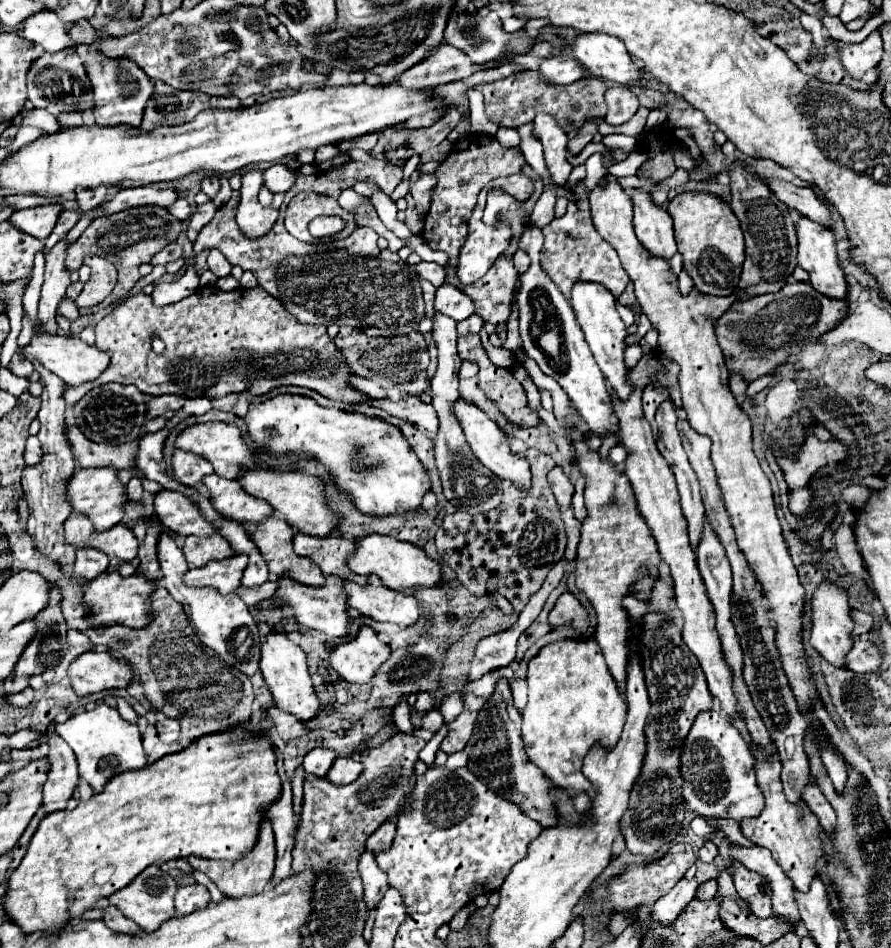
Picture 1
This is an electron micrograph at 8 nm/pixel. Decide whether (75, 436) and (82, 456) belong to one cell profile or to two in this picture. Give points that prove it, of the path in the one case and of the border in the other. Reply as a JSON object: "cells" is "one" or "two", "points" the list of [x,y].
{"cells":"one","points":[[80,446]]}

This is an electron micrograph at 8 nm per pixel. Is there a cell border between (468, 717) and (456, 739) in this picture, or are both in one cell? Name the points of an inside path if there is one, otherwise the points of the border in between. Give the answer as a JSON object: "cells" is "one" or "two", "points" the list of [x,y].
{"cells":"one","points":[[463,731]]}

